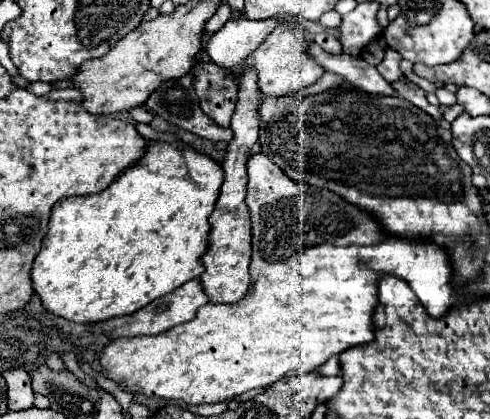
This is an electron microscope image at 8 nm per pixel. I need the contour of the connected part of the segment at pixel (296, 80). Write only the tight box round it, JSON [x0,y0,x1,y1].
[237,22,325,96]

